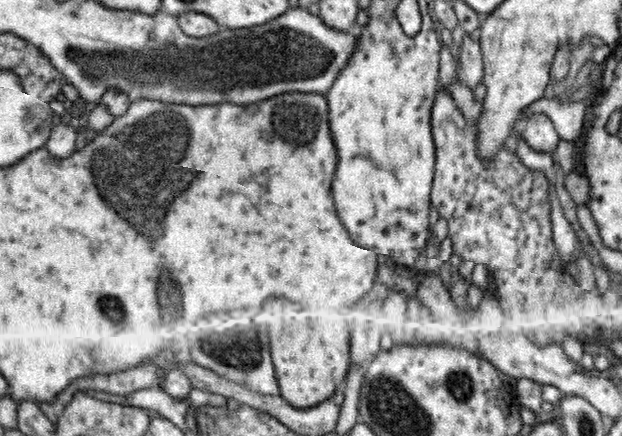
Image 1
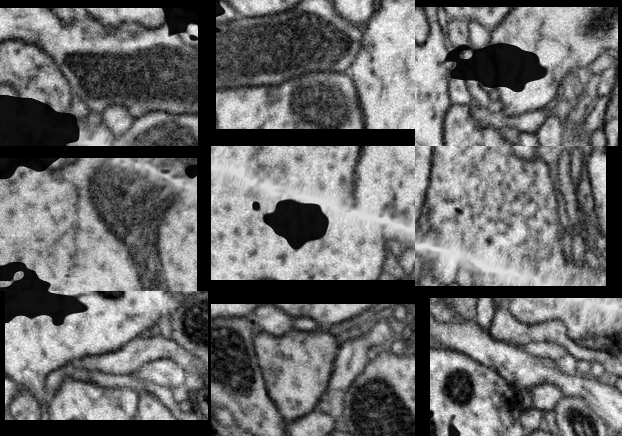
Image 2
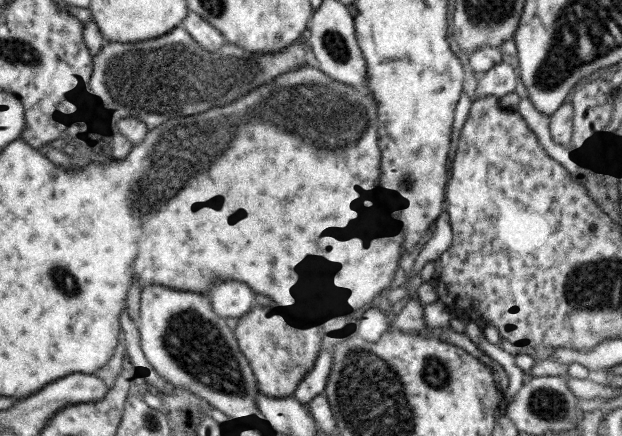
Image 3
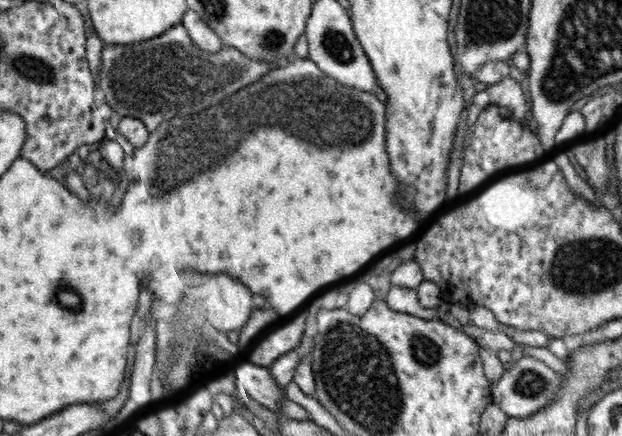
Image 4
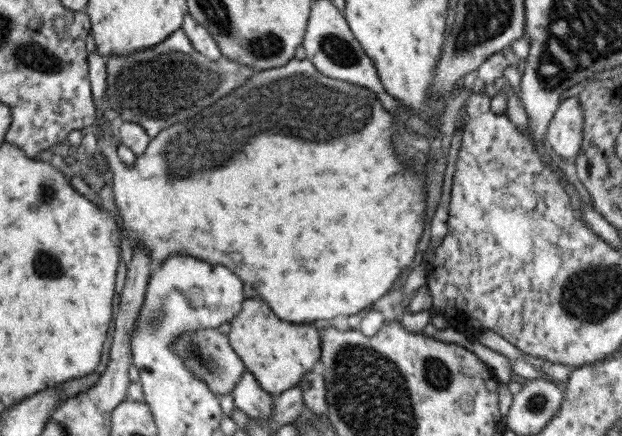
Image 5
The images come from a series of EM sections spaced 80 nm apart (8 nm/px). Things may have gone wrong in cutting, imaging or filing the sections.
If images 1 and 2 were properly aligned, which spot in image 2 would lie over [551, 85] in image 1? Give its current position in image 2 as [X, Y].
[560, 92]

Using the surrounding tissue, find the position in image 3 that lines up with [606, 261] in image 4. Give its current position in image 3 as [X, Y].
[618, 284]

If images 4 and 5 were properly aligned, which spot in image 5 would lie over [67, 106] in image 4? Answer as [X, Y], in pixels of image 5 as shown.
[59, 91]

